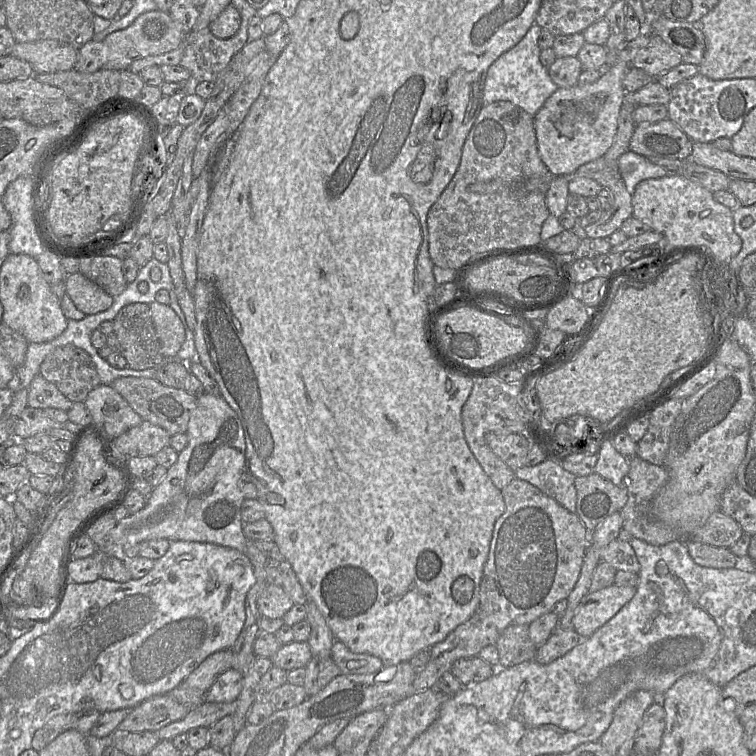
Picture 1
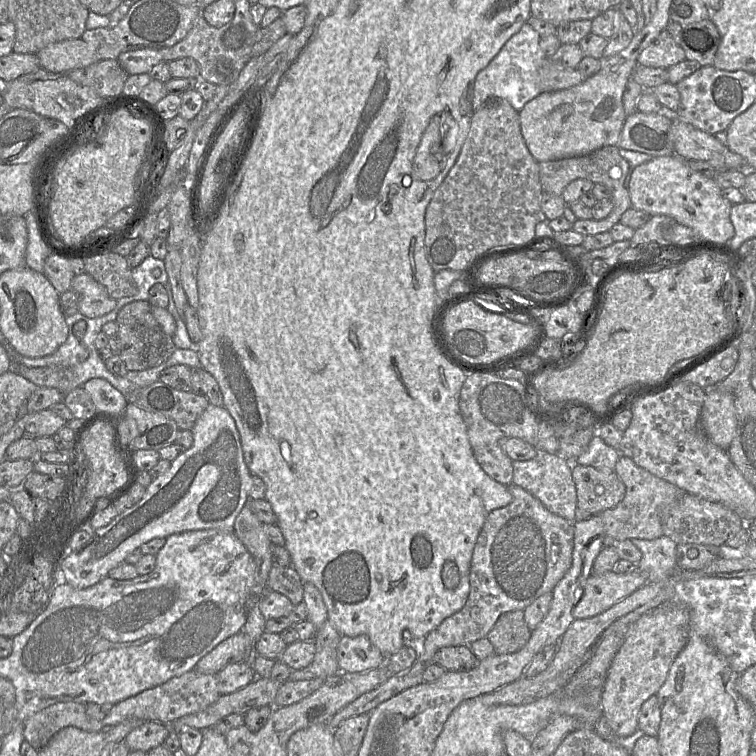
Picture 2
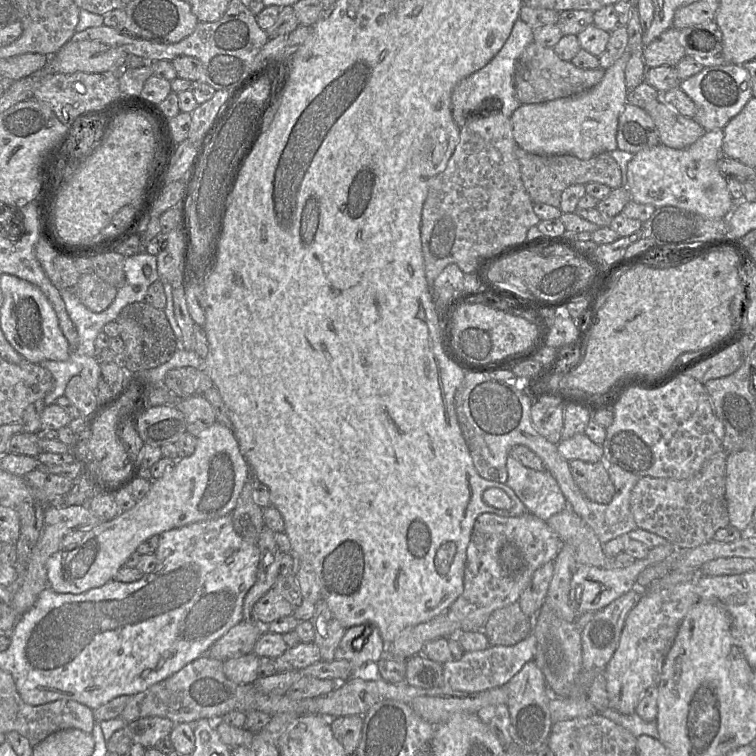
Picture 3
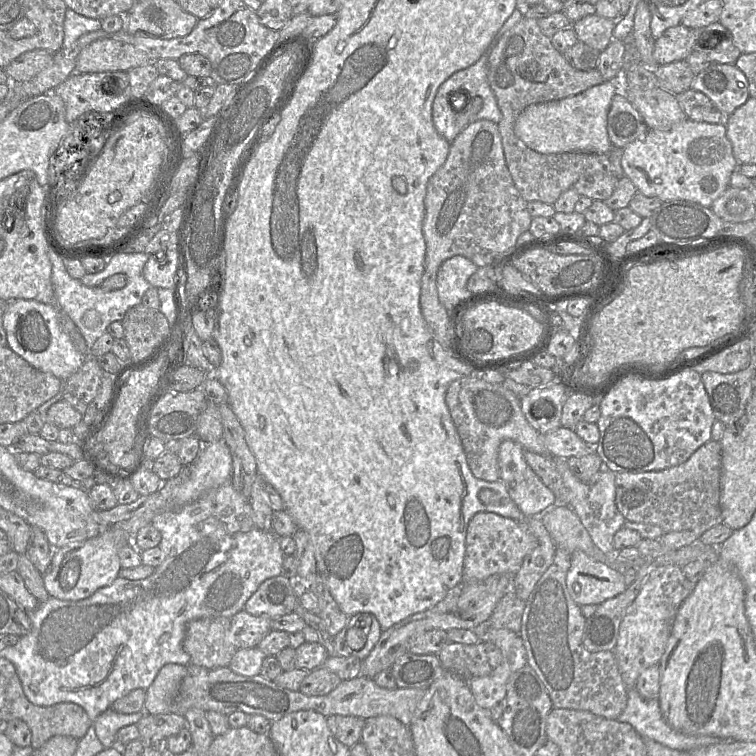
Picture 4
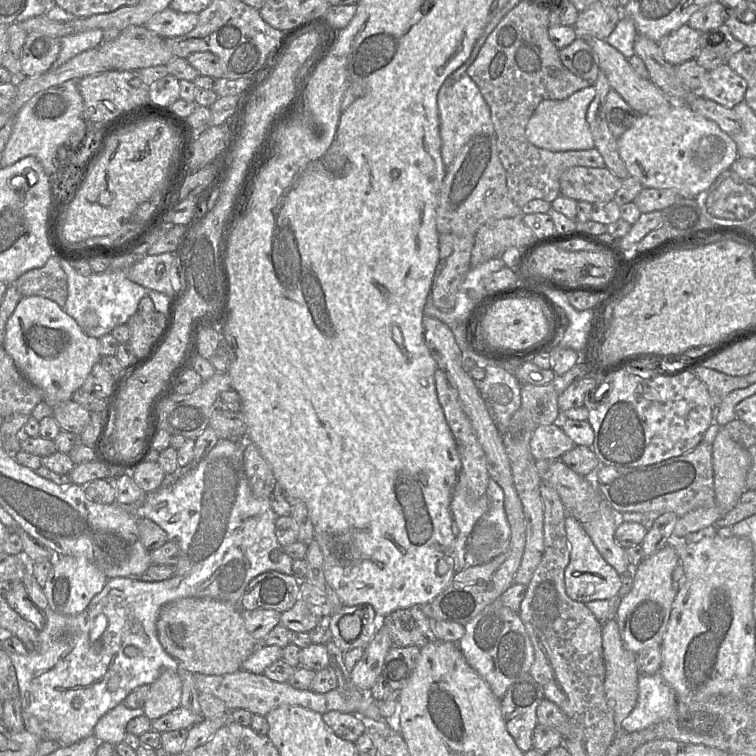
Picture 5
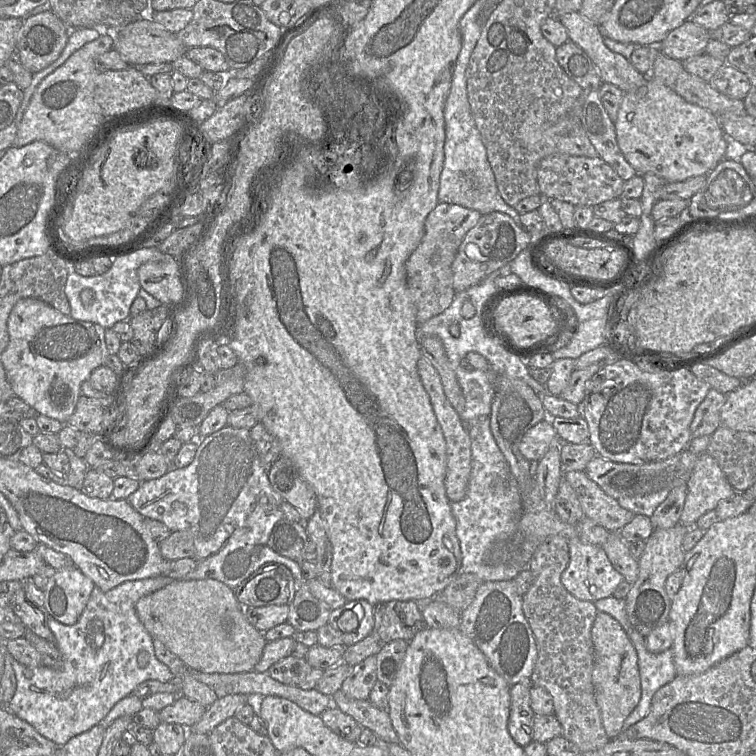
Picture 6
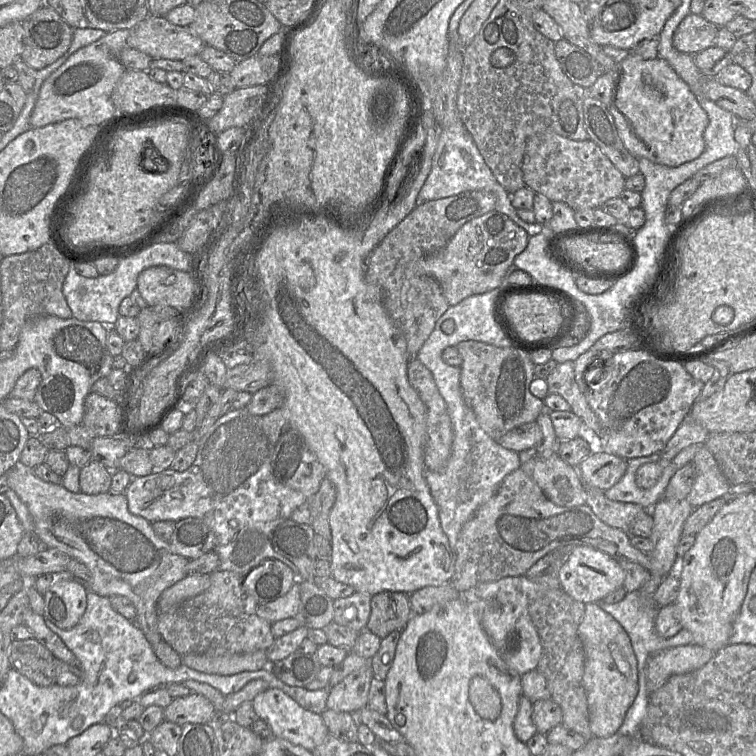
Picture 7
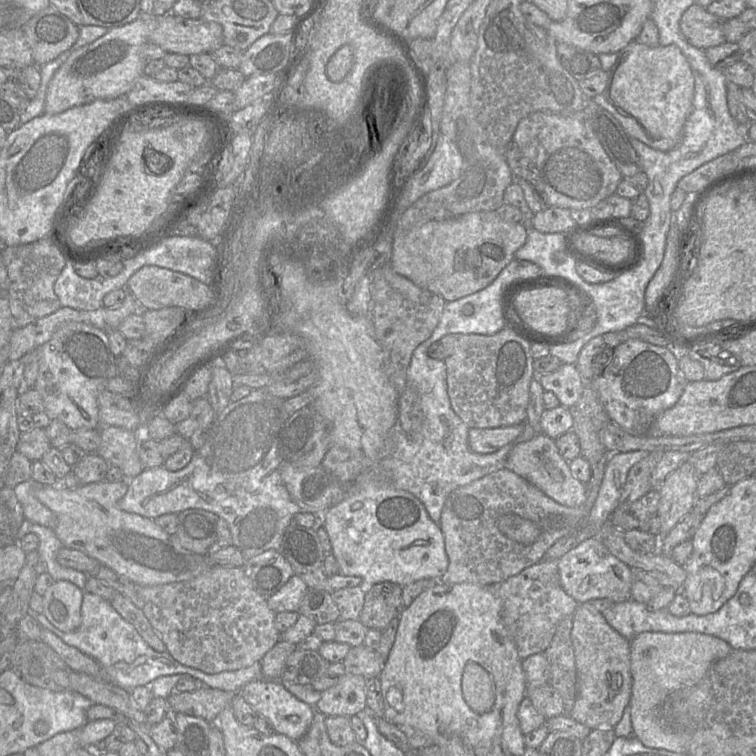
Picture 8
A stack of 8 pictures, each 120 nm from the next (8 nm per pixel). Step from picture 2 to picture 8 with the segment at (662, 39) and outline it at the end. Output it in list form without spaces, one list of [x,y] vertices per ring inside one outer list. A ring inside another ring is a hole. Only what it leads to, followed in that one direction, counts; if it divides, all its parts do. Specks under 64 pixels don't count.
[[[696,3],[689,6],[683,13],[680,30],[690,45],[701,50],[726,42],[724,20]]]

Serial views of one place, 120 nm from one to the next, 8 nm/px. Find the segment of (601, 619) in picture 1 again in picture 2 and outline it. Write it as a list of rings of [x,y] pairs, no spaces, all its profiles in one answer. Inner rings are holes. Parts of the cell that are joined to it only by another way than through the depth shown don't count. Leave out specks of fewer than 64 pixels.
[[[614,570],[601,575],[592,573],[573,608],[573,617],[585,619],[599,615],[646,583],[646,576],[641,571],[632,574],[618,574]]]

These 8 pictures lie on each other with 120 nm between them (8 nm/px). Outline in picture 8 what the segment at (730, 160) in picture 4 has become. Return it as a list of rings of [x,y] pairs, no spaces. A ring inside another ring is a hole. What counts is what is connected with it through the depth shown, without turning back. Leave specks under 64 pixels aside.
[[[634,40],[618,52],[605,90],[588,100],[610,112],[628,137],[665,152],[681,141],[684,124],[693,111],[693,98],[694,77],[679,47],[649,47]]]

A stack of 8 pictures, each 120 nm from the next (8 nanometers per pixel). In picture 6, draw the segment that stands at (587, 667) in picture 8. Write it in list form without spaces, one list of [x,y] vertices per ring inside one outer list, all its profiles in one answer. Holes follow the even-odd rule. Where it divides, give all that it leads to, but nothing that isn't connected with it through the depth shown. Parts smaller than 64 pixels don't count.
[[[597,612],[591,629],[591,637],[594,647],[592,683],[595,699],[606,734],[609,739],[613,739],[620,734],[625,719],[641,697],[638,656],[621,624],[605,612]]]

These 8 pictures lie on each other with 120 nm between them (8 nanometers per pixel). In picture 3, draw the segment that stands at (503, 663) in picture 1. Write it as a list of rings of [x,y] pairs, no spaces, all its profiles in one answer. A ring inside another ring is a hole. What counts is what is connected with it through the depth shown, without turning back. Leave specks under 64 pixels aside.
[[[516,602],[495,610],[482,631],[490,645],[512,646],[532,632],[532,618],[527,616]]]

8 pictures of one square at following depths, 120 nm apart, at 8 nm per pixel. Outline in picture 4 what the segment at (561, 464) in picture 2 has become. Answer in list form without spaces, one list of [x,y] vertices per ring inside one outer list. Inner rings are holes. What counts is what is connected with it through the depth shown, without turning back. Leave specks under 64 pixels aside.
[[[505,440],[498,453],[500,481],[525,519],[540,516],[555,506],[554,493],[528,465],[524,448],[515,441]]]

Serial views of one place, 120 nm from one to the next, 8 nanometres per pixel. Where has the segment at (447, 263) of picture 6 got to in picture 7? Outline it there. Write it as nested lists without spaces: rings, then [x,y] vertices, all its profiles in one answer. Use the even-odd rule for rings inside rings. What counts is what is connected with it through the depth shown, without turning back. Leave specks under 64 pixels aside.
[[[482,190],[426,201],[417,205],[365,259],[366,280],[382,290],[386,311],[405,336],[409,361],[416,358],[436,321],[450,306],[438,281],[415,270],[415,262],[442,250],[466,222],[495,210],[495,205],[495,196]]]

